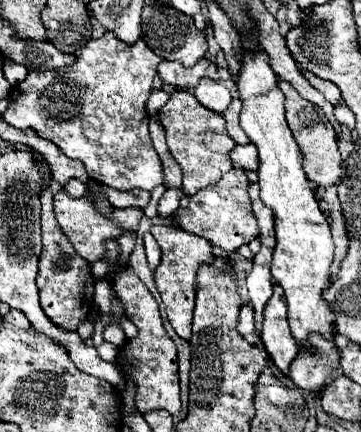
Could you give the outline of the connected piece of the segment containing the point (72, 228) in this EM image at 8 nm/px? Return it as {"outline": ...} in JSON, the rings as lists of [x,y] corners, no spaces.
{"outline":[[[60,189],[54,195],[54,215],[56,215],[56,221],[58,221],[60,229],[70,239],[72,247],[80,253],[80,257],[84,257],[88,263],[96,263],[98,259],[102,259],[108,239],[118,239],[124,231],[136,233],[138,223],[140,223],[144,213],[138,207],[130,207],[130,209],[112,209],[110,215],[106,217],[98,211],[96,203],[90,197],[84,195],[80,199],[74,199],[64,189]]]}

